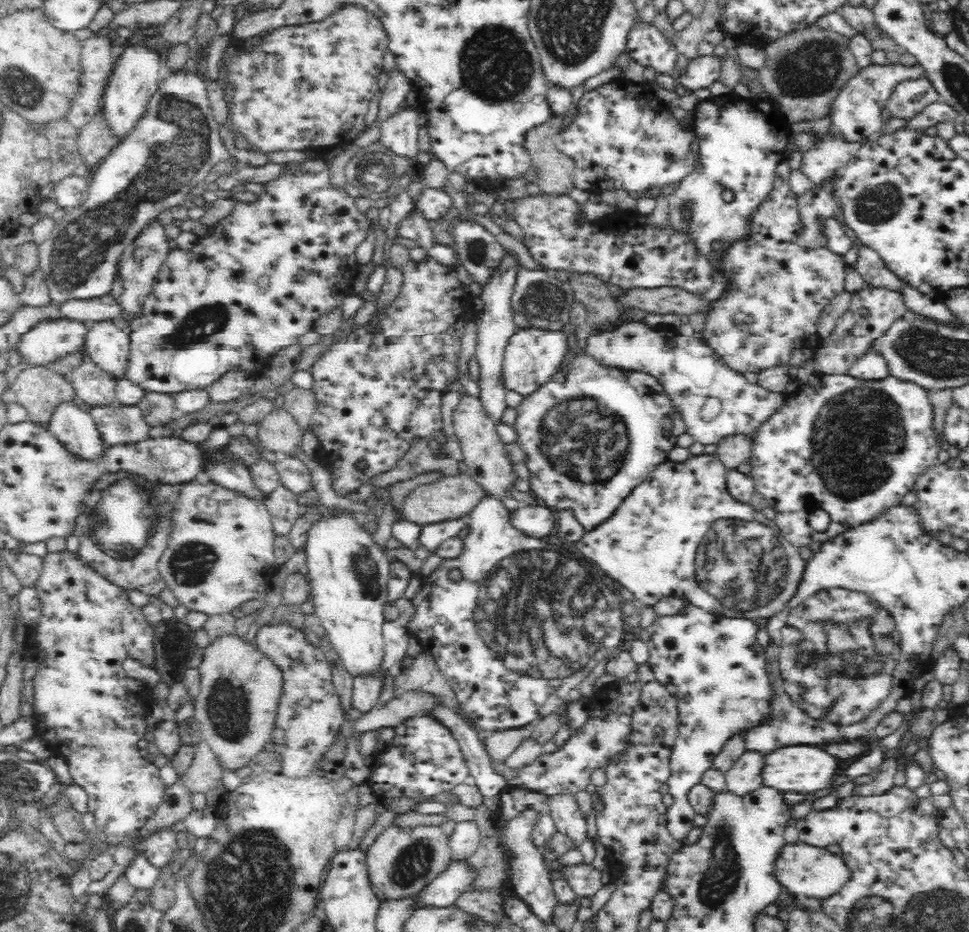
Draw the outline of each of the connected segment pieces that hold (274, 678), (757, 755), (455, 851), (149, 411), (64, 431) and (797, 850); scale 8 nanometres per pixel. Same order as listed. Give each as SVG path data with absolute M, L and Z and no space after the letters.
M224 635L203 648L203 658L197 667L200 673L200 690L194 698L193 722L199 730L198 737L203 737L211 751L217 754L224 769L236 771L248 764L248 760L260 752L274 732L276 710L283 693L283 672L280 667L263 652L258 652L254 644L248 644L238 635Z
M744 750L733 762L732 768L725 772L727 790L734 794L746 794L763 784L763 768L766 762L766 754L757 750Z
M475 821L448 826L449 848L455 861L468 859L480 844L481 835Z
M146 391L137 405L143 411L145 421L151 426L166 426L169 419L178 415L174 396L165 393Z
M62 402L46 424L49 431L72 453L94 460L104 452L104 441L92 418L90 406Z
M787 844L776 859L776 876L780 885L786 886L792 894L804 894L802 897L830 898L850 880L850 874L848 864L838 854L808 844Z

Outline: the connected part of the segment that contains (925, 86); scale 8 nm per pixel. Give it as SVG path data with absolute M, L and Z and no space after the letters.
M923 76L916 80L906 80L895 86L885 103L894 118L914 118L924 106L940 100L932 83Z

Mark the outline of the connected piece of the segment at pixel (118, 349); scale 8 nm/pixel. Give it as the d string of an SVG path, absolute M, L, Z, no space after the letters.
M97 321L88 325L83 352L100 369L116 380L124 379L130 355L130 340L112 321Z

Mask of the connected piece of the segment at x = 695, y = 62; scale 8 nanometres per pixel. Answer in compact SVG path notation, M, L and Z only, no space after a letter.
M712 54L690 60L685 72L679 76L679 83L690 91L712 86L720 78L722 58Z

